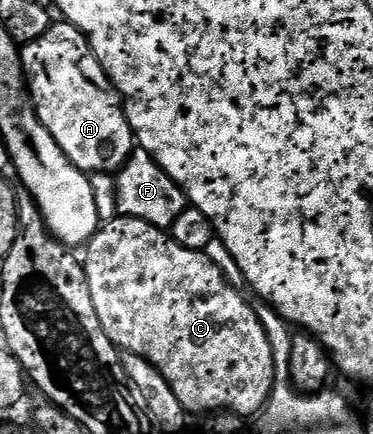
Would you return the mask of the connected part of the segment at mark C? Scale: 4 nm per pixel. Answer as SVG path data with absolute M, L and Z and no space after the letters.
M115 217L110 223L102 223L98 231L90 238L90 242L85 244L86 259L84 255L84 266L86 268L86 280L88 281L88 293L92 293L92 305L96 305L96 317L100 317L100 325L104 333L114 342L119 352L131 351L140 357L144 357L172 385L172 393L176 393L176 398L180 405L191 416L207 413L229 413L243 417L257 416L265 407L270 395L274 391L274 354L272 345L268 341L268 333L264 325L258 320L257 310L238 292L239 288L226 280L226 274L207 257L205 251L193 251L184 249L172 238L163 228L148 225L148 221L143 219L128 219L125 217Z

